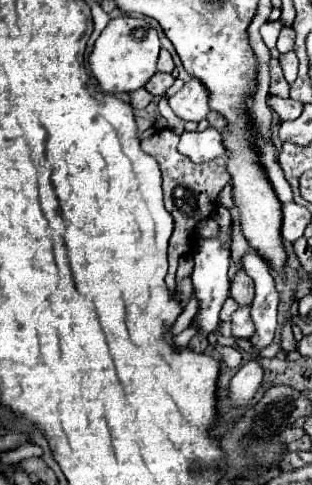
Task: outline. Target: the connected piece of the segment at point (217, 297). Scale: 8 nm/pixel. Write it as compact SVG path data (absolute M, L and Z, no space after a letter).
M222 206L216 208L214 220L220 224L220 236L210 238L210 240L200 240L198 246L194 248L194 272L192 272L192 284L194 284L194 296L198 298L198 312L192 318L190 328L194 328L198 334L210 334L218 328L220 324L220 308L224 300L230 296L230 280L228 280L228 270L230 270L230 212Z

